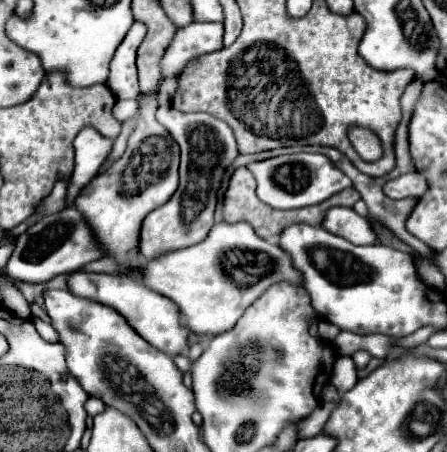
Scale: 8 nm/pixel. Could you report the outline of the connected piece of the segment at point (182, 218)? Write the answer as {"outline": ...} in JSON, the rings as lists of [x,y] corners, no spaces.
{"outline":[[[160,107],[156,111],[156,119],[168,129],[174,141],[180,145],[182,161],[180,161],[180,187],[170,197],[168,203],[154,209],[142,223],[140,233],[140,249],[142,255],[152,261],[168,251],[178,251],[200,243],[208,237],[214,225],[214,209],[216,209],[216,191],[220,187],[224,167],[232,163],[238,155],[236,141],[232,129],[212,115],[206,113],[180,113],[172,107]]]}

